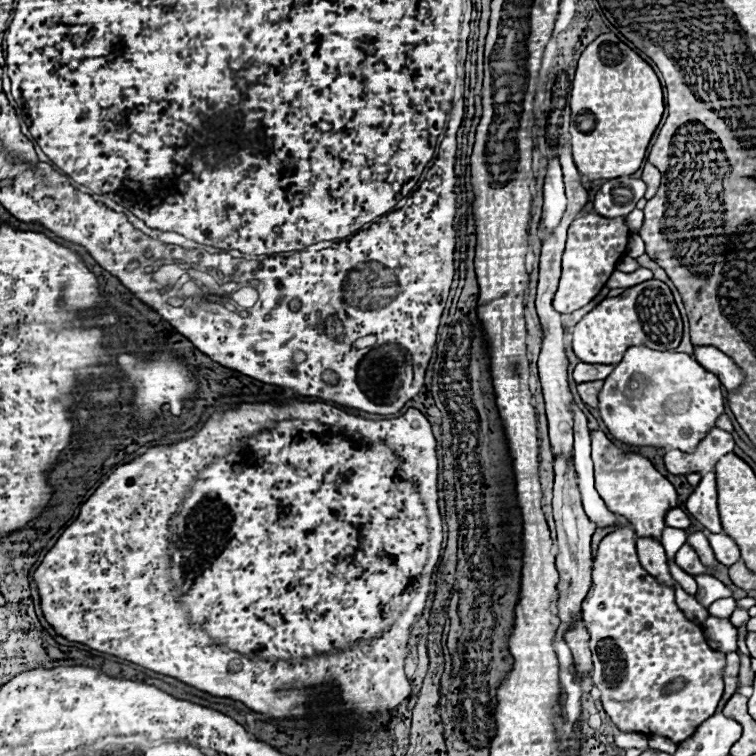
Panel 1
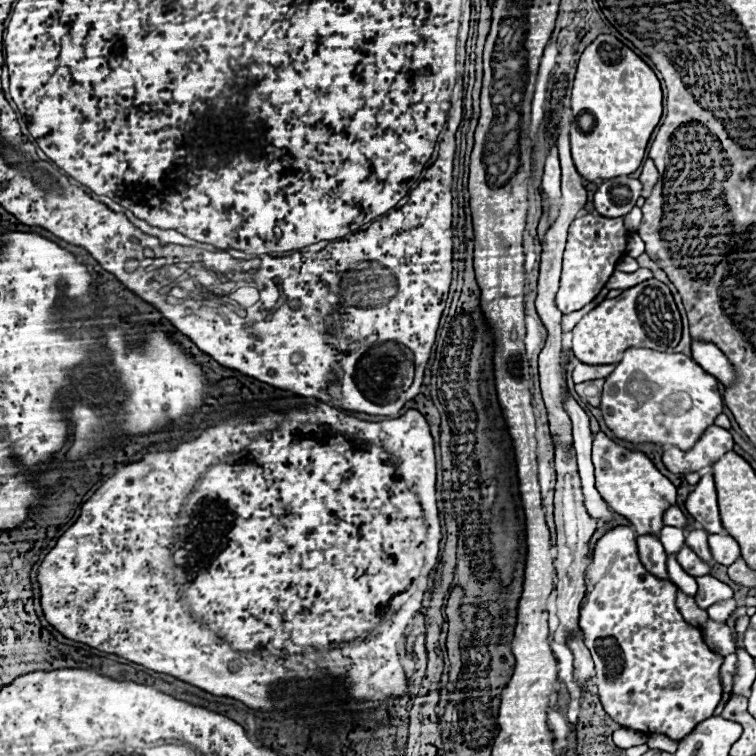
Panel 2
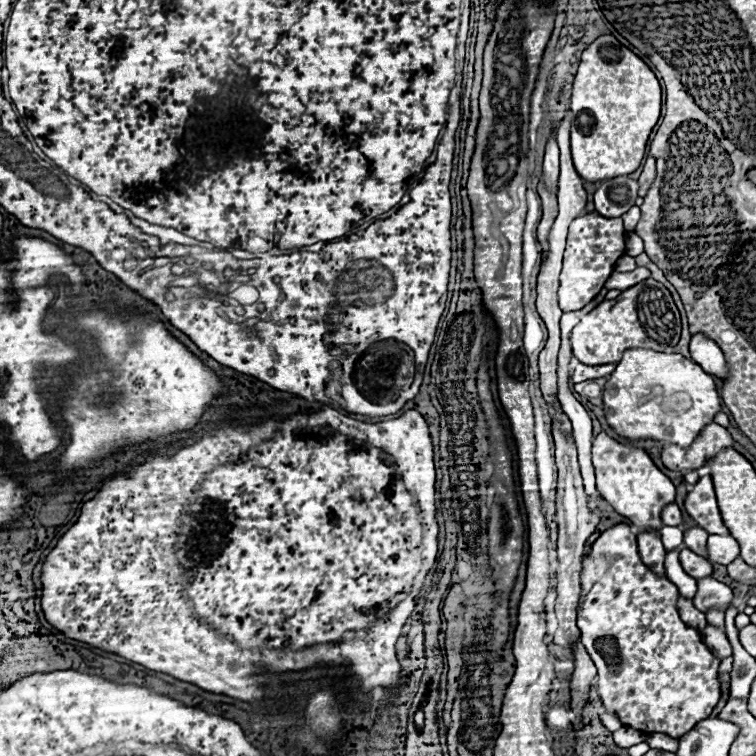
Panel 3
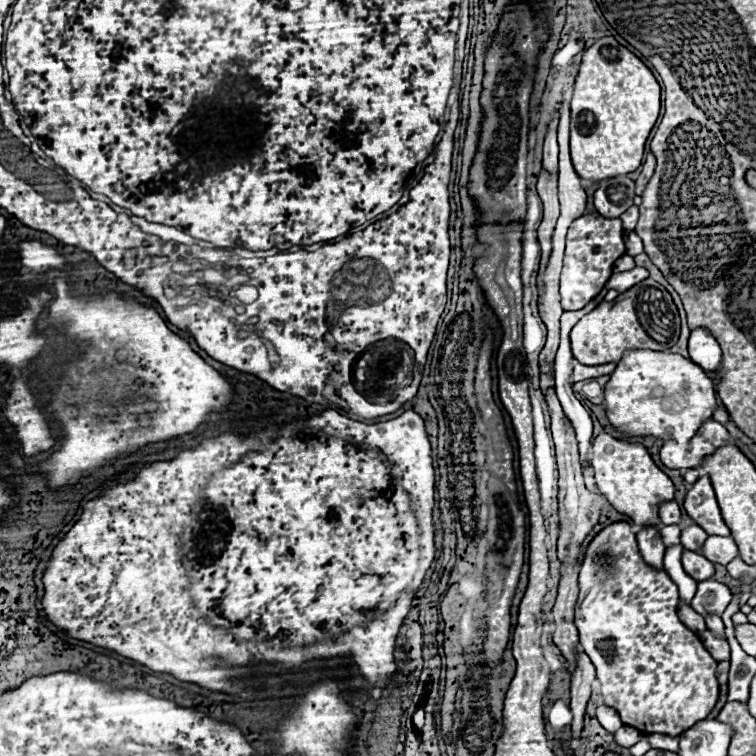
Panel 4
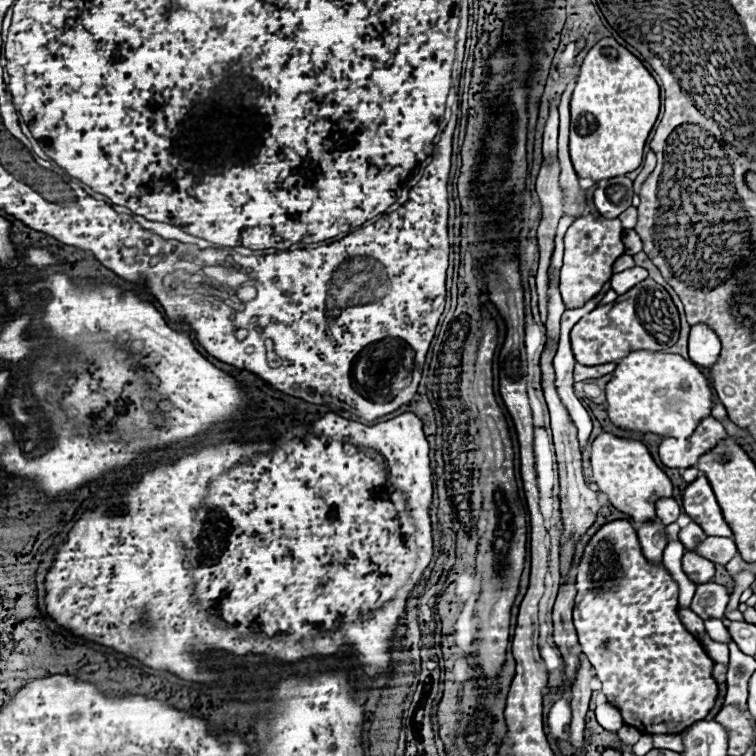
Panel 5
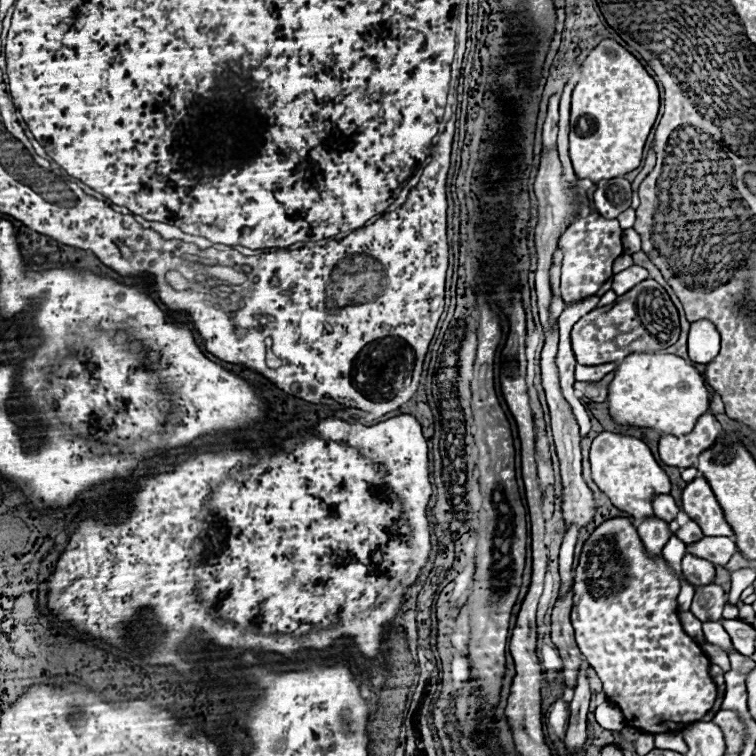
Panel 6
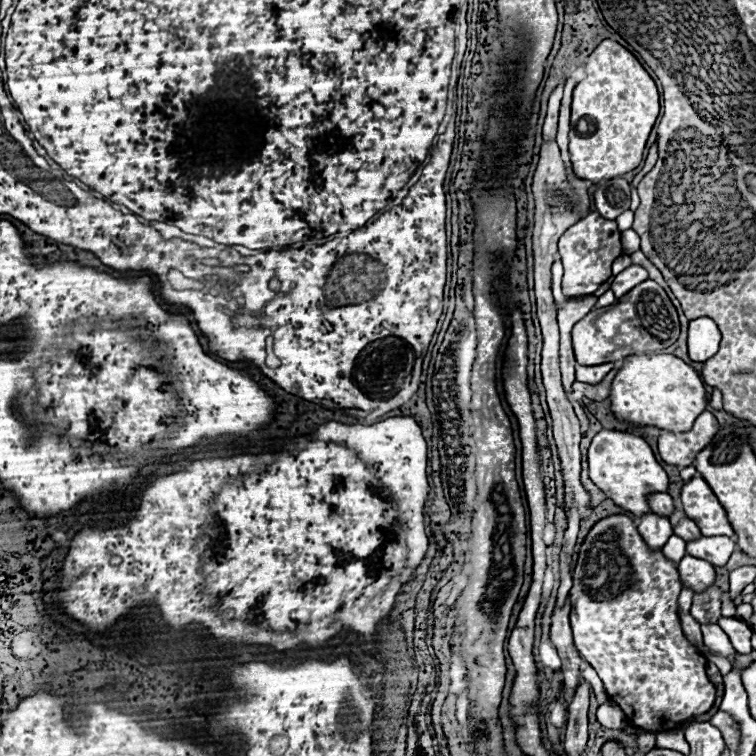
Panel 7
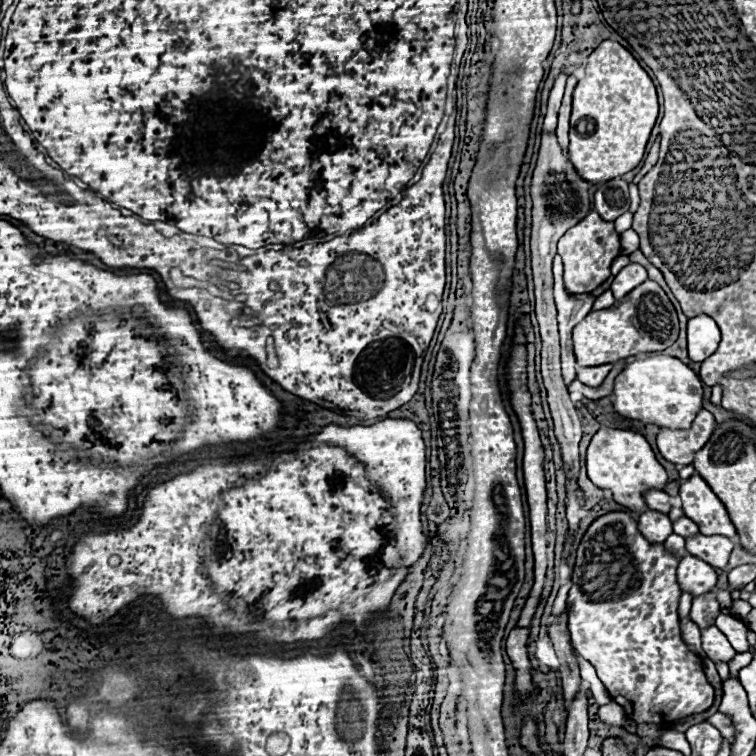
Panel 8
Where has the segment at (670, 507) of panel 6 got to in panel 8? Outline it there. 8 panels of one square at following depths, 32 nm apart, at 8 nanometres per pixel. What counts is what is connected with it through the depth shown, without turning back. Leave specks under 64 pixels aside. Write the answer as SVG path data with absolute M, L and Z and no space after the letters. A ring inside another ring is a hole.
M646 490L644 494L644 502L650 510L658 510L658 512L670 512L670 502L668 502L668 494L662 490Z

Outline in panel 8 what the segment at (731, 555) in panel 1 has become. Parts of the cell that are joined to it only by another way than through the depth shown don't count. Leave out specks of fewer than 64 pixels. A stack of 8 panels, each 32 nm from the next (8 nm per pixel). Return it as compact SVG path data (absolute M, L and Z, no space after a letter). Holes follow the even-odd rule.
M690 536L686 538L686 550L692 556L698 556L700 560L710 562L714 568L726 570L728 568L728 558L734 548L734 542L726 536Z

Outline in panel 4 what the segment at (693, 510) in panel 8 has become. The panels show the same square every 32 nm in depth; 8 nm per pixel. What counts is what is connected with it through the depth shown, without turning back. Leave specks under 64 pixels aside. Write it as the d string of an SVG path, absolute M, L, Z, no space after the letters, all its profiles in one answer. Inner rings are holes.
M700 476L692 484L692 488L686 492L684 510L708 534L712 534L712 536L730 536L730 530L724 524L720 508L716 504L716 496L714 496L714 490L712 490L712 484L710 484L708 476Z

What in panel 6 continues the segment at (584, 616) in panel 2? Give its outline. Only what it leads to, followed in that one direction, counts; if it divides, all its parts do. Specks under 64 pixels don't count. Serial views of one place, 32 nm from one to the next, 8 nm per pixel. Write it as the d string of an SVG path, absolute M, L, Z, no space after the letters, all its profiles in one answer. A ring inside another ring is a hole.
M618 516L618 518L608 518L604 520L602 524L598 524L594 528L594 532L588 536L588 540L584 542L582 546L582 554L580 554L580 560L578 560L578 566L576 566L576 572L574 572L574 586L572 586L572 592L574 592L574 612L572 612L572 626L574 626L574 636L576 636L576 644L580 648L580 652L584 654L584 658L590 662L590 666L596 670L596 674L600 676L602 684L604 684L604 694L608 696L608 700L612 704L616 704L626 722L642 732L652 732L652 734L660 734L660 732L678 732L678 730L684 730L688 724L700 720L712 706L714 706L714 700L716 700L716 684L710 680L710 674L708 674L708 668L710 668L710 660L708 656L698 648L696 642L690 640L690 636L686 636L682 624L680 624L680 618L678 618L678 592L680 592L680 580L676 576L676 572L668 566L668 562L662 558L662 556L650 556L632 524L630 518L624 518L624 516Z

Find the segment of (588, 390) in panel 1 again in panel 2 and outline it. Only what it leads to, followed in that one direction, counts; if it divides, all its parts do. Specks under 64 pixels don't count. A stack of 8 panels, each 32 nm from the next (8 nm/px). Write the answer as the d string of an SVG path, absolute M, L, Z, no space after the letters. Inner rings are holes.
M602 378L602 380L588 380L588 382L582 382L582 384L576 384L576 392L578 392L578 396L584 398L588 404L598 406L598 404L600 404L602 384L604 384L604 378Z

